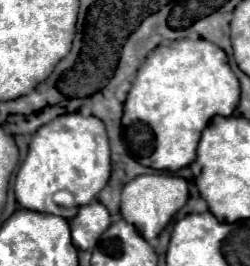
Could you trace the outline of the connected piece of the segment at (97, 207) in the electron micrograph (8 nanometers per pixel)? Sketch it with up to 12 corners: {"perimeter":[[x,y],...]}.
{"perimeter":[[98,200],[80,206],[72,220],[72,244],[92,250],[110,226]]}

